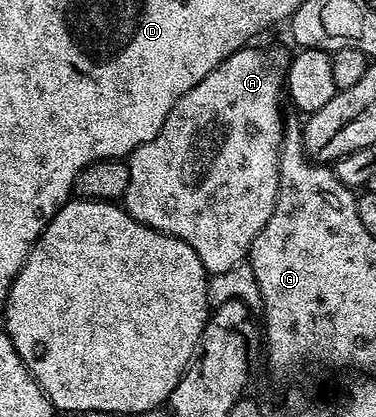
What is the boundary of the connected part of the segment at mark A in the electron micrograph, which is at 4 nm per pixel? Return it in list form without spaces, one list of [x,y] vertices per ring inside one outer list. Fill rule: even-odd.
[[[247,45],[241,47],[236,53],[232,53],[232,57],[228,57],[220,65],[216,65],[216,69],[212,69],[212,73],[208,73],[208,77],[204,77],[204,81],[192,85],[192,89],[188,89],[188,93],[184,93],[184,97],[180,97],[180,101],[176,101],[172,113],[168,113],[160,133],[156,133],[156,137],[152,137],[152,141],[148,141],[130,152],[128,156],[130,180],[124,196],[126,212],[137,223],[143,223],[160,233],[176,237],[180,241],[184,241],[184,245],[192,245],[192,249],[200,257],[204,269],[211,276],[226,275],[228,269],[243,266],[252,249],[252,241],[256,241],[256,233],[260,233],[260,229],[264,229],[264,225],[268,225],[268,217],[272,217],[272,209],[276,205],[278,150],[282,144],[282,124],[284,122],[284,114],[282,115],[278,109],[278,102],[281,99],[284,99],[283,76],[270,64],[270,59],[264,52],[257,51],[254,45]]]

